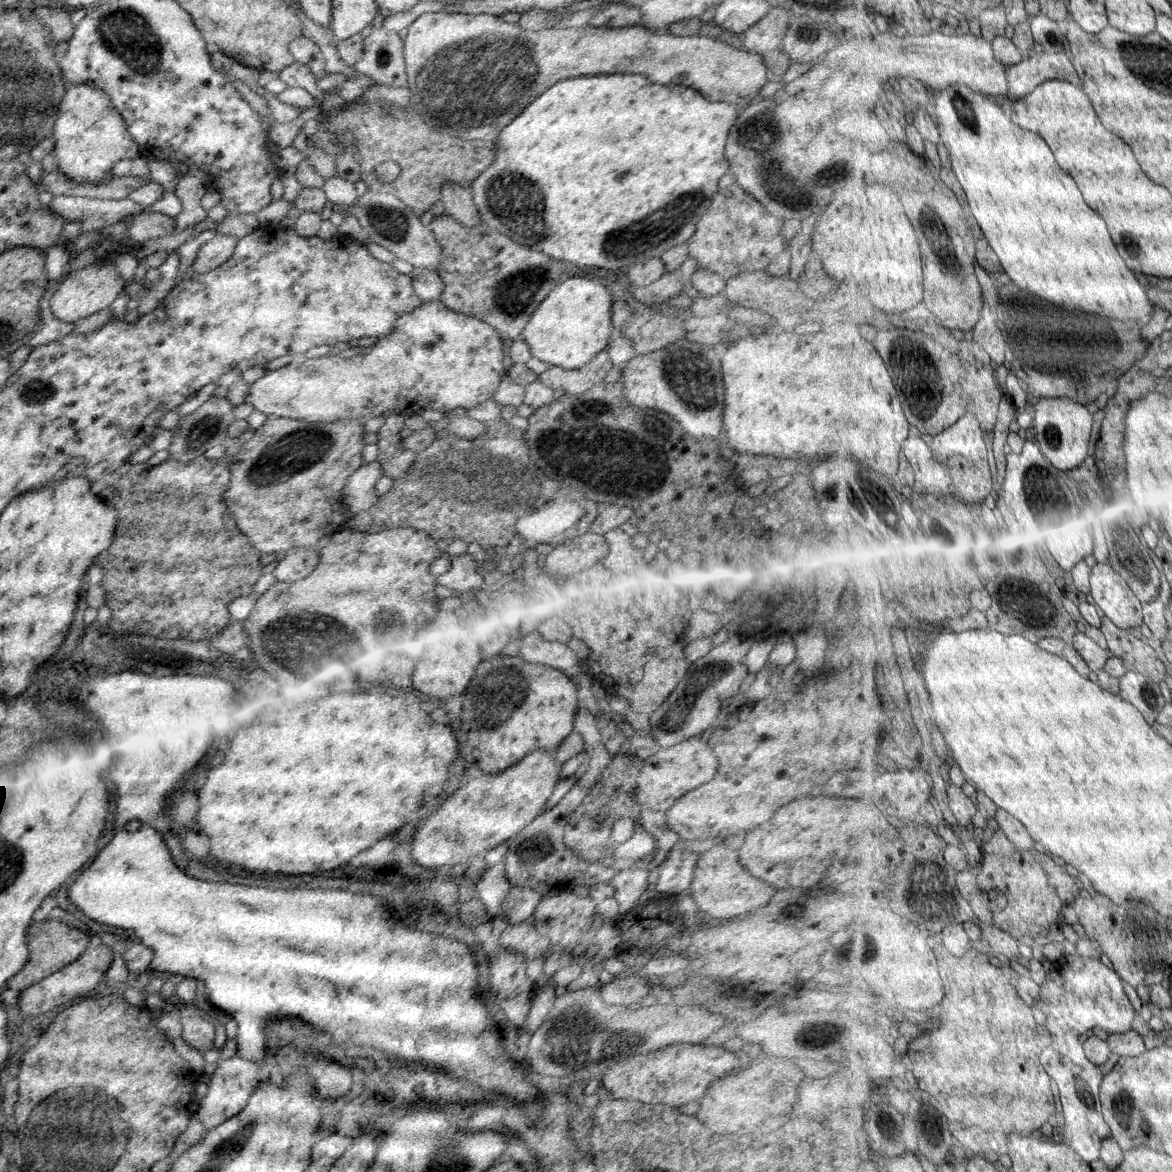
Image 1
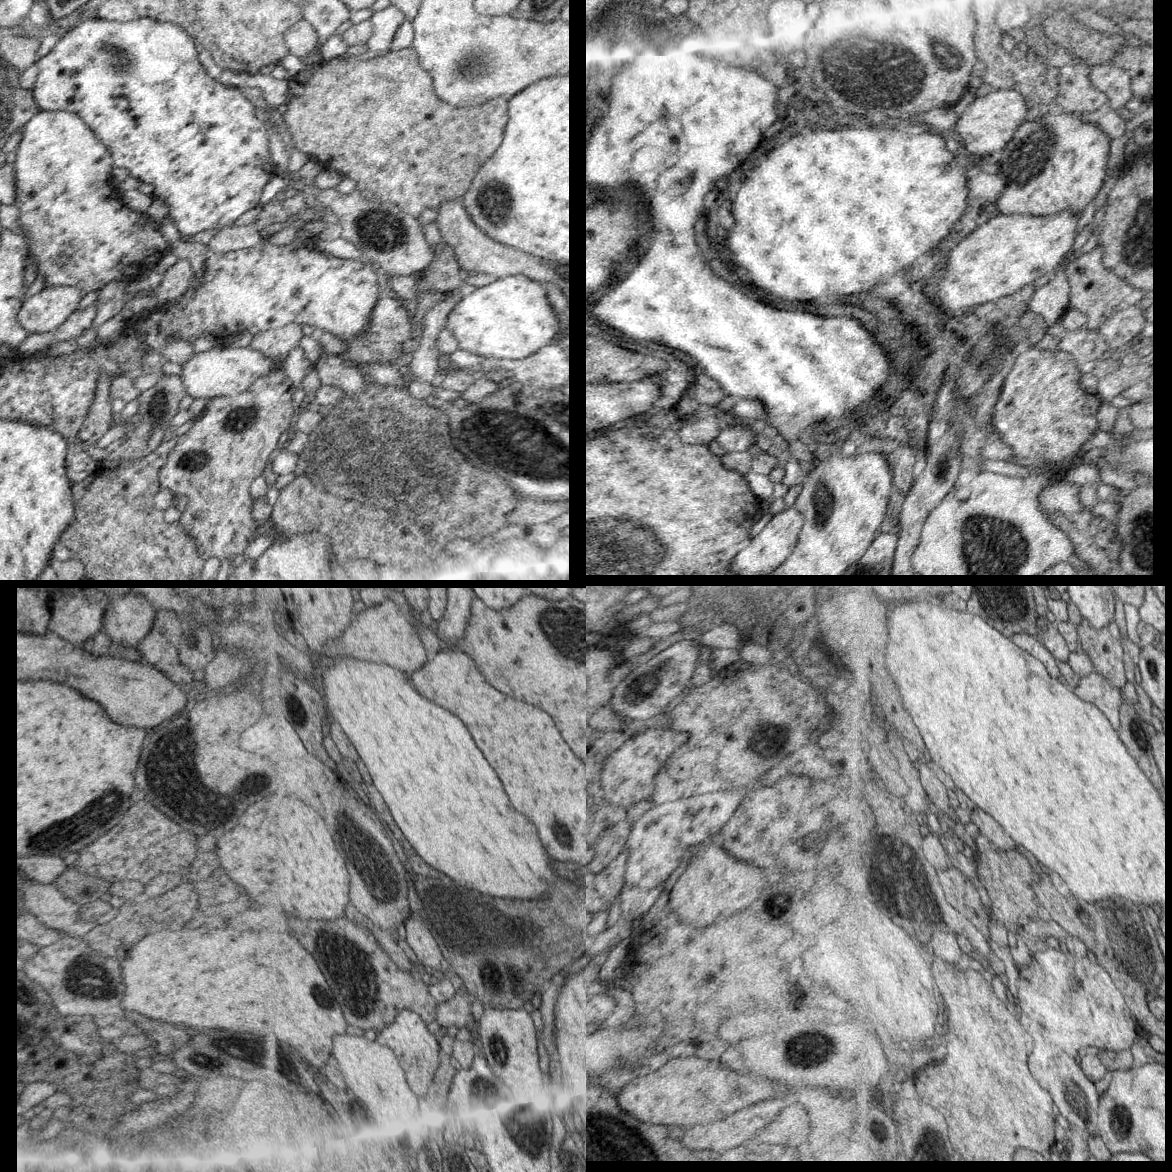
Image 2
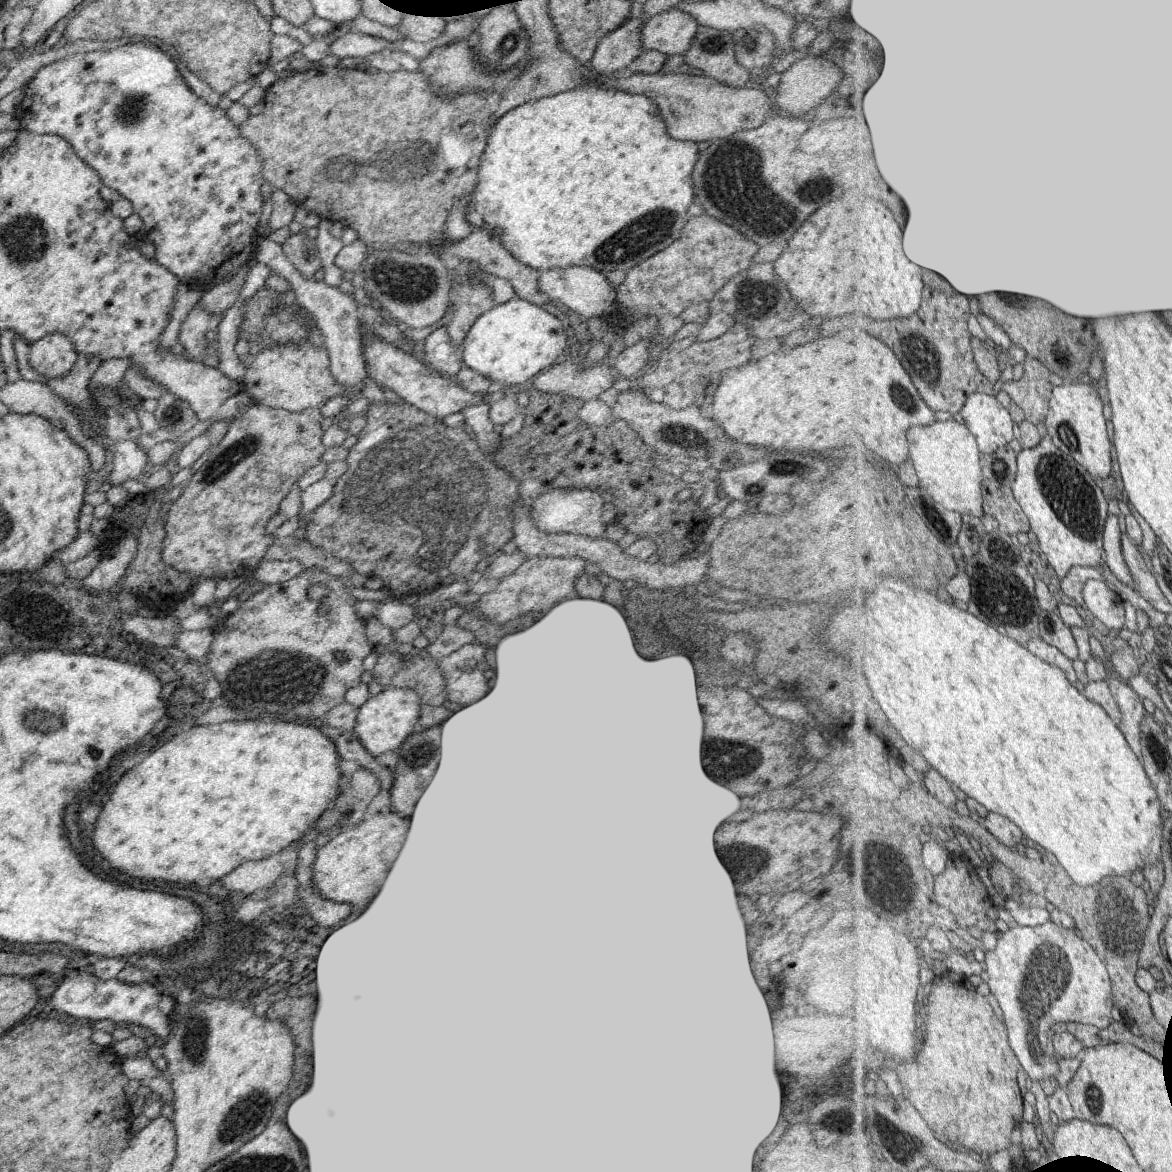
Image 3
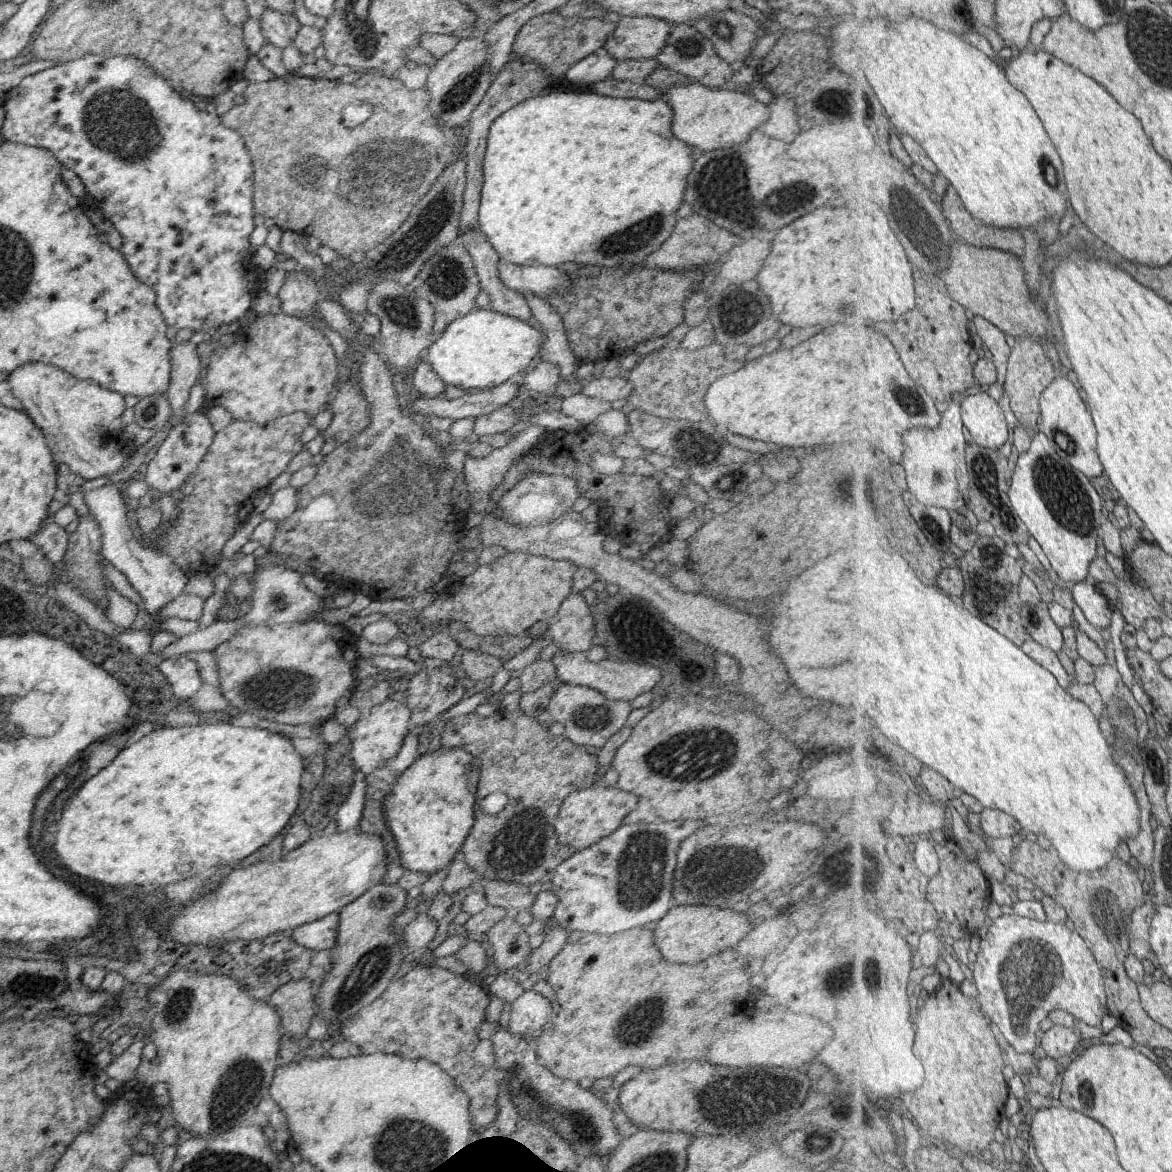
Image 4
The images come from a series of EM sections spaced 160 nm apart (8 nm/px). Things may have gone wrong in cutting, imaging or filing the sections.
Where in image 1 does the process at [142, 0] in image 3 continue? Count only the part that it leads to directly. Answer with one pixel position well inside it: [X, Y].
[247, 22]

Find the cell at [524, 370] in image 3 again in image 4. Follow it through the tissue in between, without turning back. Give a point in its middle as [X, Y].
[483, 349]

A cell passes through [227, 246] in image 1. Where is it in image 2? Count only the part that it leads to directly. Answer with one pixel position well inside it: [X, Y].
[175, 280]

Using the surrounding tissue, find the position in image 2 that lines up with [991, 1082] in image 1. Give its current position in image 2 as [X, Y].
[1000, 1101]

